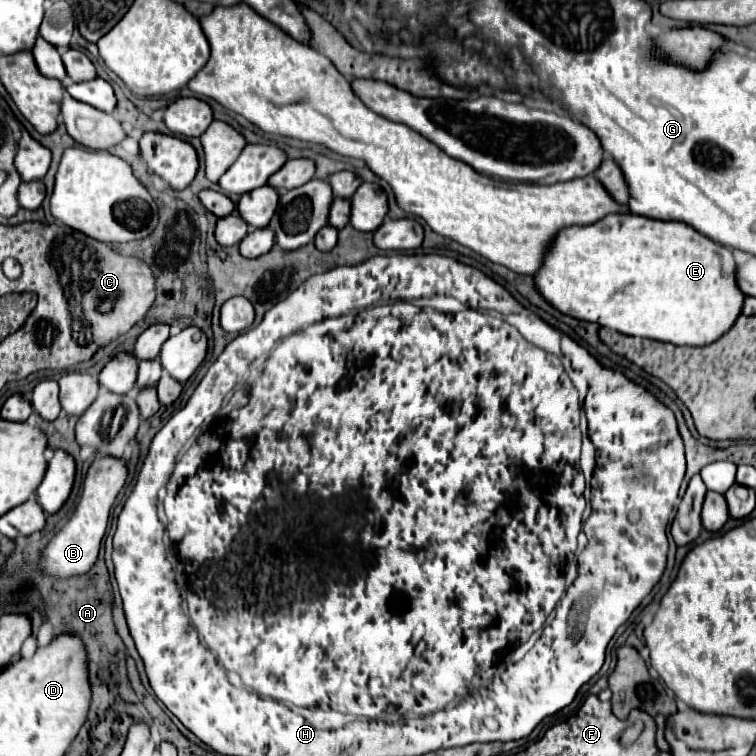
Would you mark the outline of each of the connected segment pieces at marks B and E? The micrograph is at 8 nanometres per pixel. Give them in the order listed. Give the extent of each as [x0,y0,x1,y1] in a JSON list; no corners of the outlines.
[[39,456,127,578],[535,214,745,346]]

